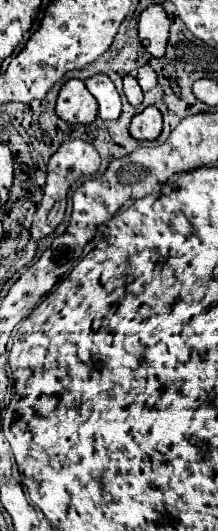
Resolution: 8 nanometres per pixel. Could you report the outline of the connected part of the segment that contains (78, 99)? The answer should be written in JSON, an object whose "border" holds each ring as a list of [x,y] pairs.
{"border":[[[69,80],[59,92],[55,110],[69,124],[89,126],[97,118],[99,104],[95,96],[91,96],[91,92],[85,88],[83,80]]]}

